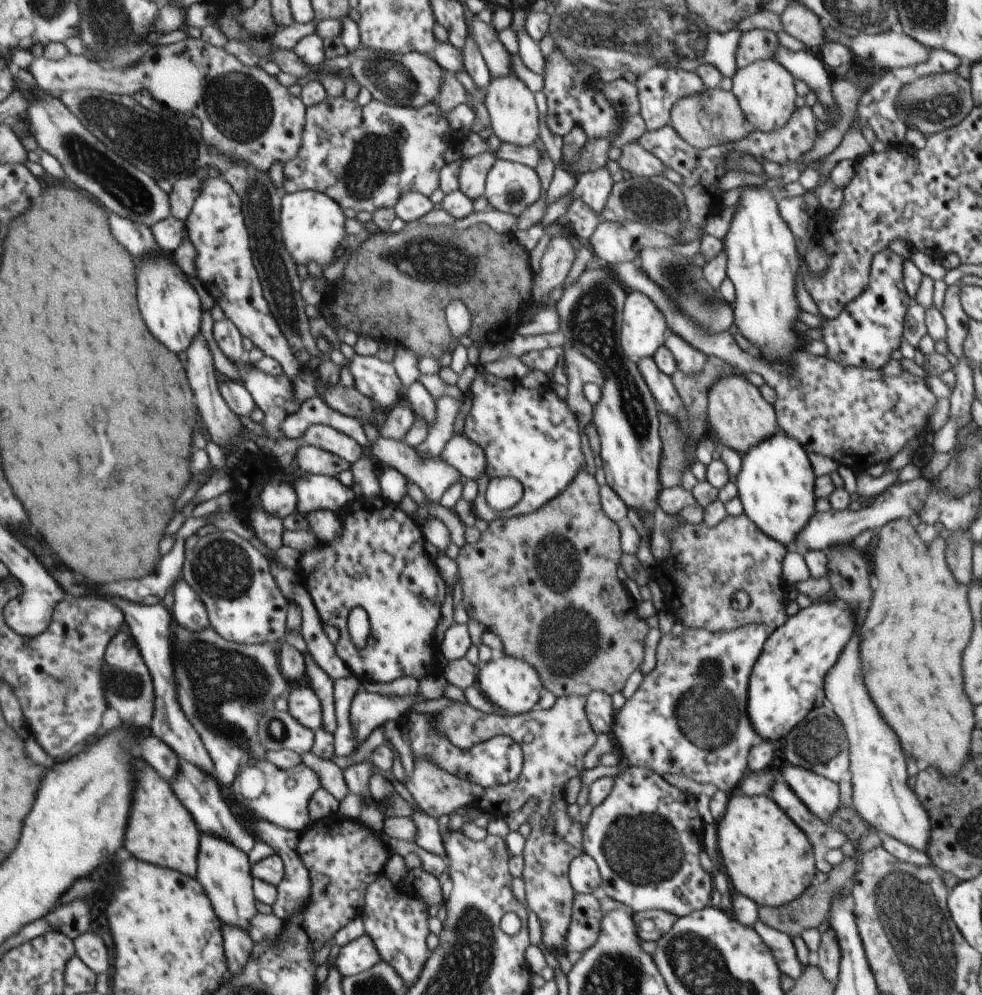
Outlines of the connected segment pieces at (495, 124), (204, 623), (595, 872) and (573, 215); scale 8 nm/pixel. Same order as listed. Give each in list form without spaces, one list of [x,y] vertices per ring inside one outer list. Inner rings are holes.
[[[508,75],[492,78],[487,86],[487,97],[484,100],[491,120],[492,133],[500,138],[502,143],[512,143],[517,147],[534,145],[539,138],[539,110],[534,93],[524,84],[524,81]]]
[[[186,581],[178,582],[171,591],[174,595],[171,615],[180,626],[192,632],[210,628],[211,620],[208,620],[205,604]]]
[[[586,853],[572,860],[569,866],[571,887],[576,893],[599,893],[602,877],[596,861]]]
[[[580,199],[570,204],[565,216],[569,222],[568,232],[587,243],[596,227],[603,221],[603,218],[594,209],[591,209],[588,203],[582,202]]]

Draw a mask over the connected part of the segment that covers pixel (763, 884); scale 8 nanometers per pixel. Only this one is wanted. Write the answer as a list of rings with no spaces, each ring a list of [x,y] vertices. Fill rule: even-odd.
[[[730,794],[724,818],[717,825],[718,855],[731,892],[740,893],[757,905],[776,908],[803,895],[816,874],[814,849],[807,834],[770,796]]]

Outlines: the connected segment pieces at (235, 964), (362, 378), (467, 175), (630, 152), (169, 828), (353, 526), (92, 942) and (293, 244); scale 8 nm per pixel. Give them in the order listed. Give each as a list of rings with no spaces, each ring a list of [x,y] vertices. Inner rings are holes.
[[[223,925],[225,948],[227,950],[228,966],[232,966],[232,974],[243,974],[246,964],[251,959],[255,942],[248,932],[238,927]]]
[[[354,356],[346,365],[353,374],[355,387],[380,406],[391,409],[403,401],[404,386],[392,363],[373,357]]]
[[[491,150],[464,158],[460,168],[459,190],[471,201],[476,201],[485,194],[485,180],[496,159]]]
[[[638,141],[621,146],[621,156],[617,161],[620,168],[632,177],[651,177],[662,175],[665,166]]]
[[[144,760],[134,762],[136,788],[132,800],[132,818],[128,818],[128,842],[124,846],[140,860],[156,862],[158,866],[172,866],[182,874],[196,876],[196,856],[200,832],[194,824],[195,817],[176,798],[174,788]]]
[[[355,496],[340,510],[339,519],[342,532],[334,540],[318,542],[311,550],[301,553],[296,569],[324,626],[334,626],[340,631],[335,645],[338,656],[361,682],[384,684],[404,675],[412,675],[417,680],[444,675],[438,656],[440,644],[435,642],[434,629],[440,620],[440,607],[446,598],[447,587],[434,560],[424,549],[426,540],[420,524],[384,496]],[[354,607],[364,608],[371,624],[370,636],[363,649],[354,646],[347,629],[347,618]]]
[[[85,932],[75,938],[74,942],[76,942],[76,956],[80,957],[88,968],[91,968],[97,975],[108,972],[108,968],[110,968],[108,948],[104,946],[100,936],[96,936],[92,932]]]
[[[312,189],[282,195],[279,222],[287,251],[296,266],[316,261],[323,268],[334,263],[337,246],[346,240],[345,220],[341,206],[327,194]]]

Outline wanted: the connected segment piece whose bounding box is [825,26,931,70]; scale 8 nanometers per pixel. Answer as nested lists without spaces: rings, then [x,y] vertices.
[[[825,26],[825,29],[825,42],[836,41],[844,46],[847,46],[851,50],[854,56],[855,64],[858,67],[870,68],[872,65],[876,65],[878,68],[882,68],[884,70],[894,66],[917,67],[920,63],[925,63],[929,59],[928,56],[931,51],[930,47],[920,44],[920,42],[912,37],[909,37],[899,28],[875,35],[860,33],[854,37],[849,37],[842,31],[837,31],[832,27]]]

